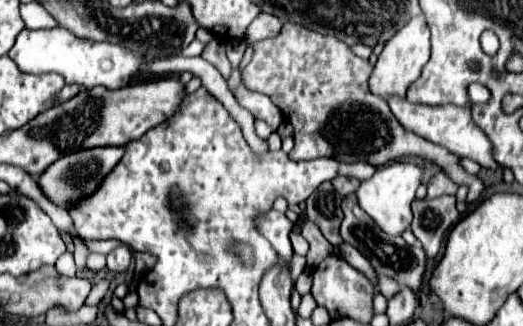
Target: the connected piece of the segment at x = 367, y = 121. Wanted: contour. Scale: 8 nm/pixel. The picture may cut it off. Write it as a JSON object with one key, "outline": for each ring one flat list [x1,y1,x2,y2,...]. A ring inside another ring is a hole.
{"outline":[[284,24,280,34,274,38,266,38,254,44,254,54,252,62,244,68,242,72,242,82,248,90,266,94,284,114,284,118,292,124,294,128,294,148,288,152,290,160,312,160,320,156,336,158,342,162,370,162,374,166,384,166,392,160,406,158,406,156,422,156,424,160,430,160,442,168,444,174,452,176,452,180,458,186,468,186,468,202,478,200,478,196,484,190,484,182,468,174,460,166,460,158,456,158,452,152,444,150,442,146,436,146,422,136,404,130,394,114,390,112,388,104,380,98,374,96,368,90,368,78,372,74,372,66,368,60,362,60,356,56,348,44,342,40,336,40,334,36,324,36,318,32,312,32,300,24]]}

